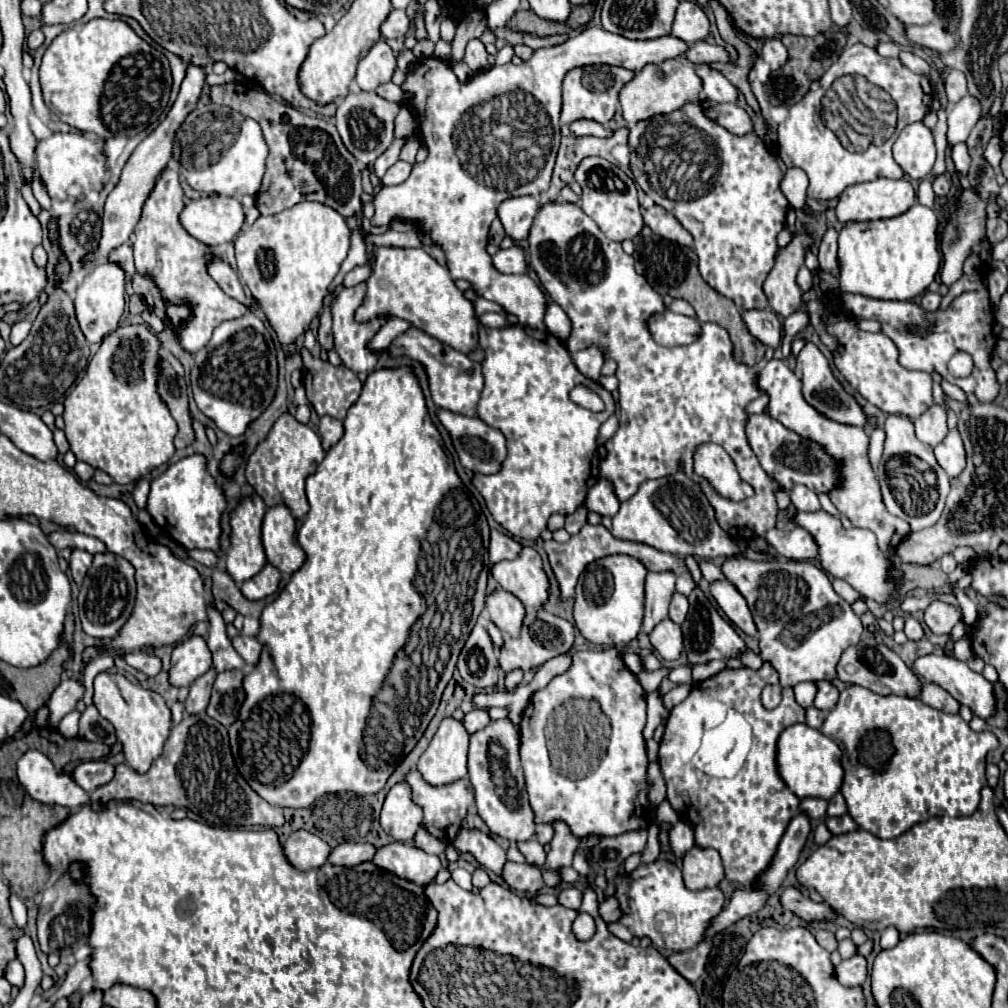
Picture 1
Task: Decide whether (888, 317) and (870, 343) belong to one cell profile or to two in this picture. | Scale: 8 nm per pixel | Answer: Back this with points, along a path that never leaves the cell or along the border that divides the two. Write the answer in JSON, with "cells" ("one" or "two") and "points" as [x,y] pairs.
{"cells":"two","points":[[883,333],[887,334],[898,347],[900,351],[899,363],[902,366],[910,370],[921,370],[931,373]]}

